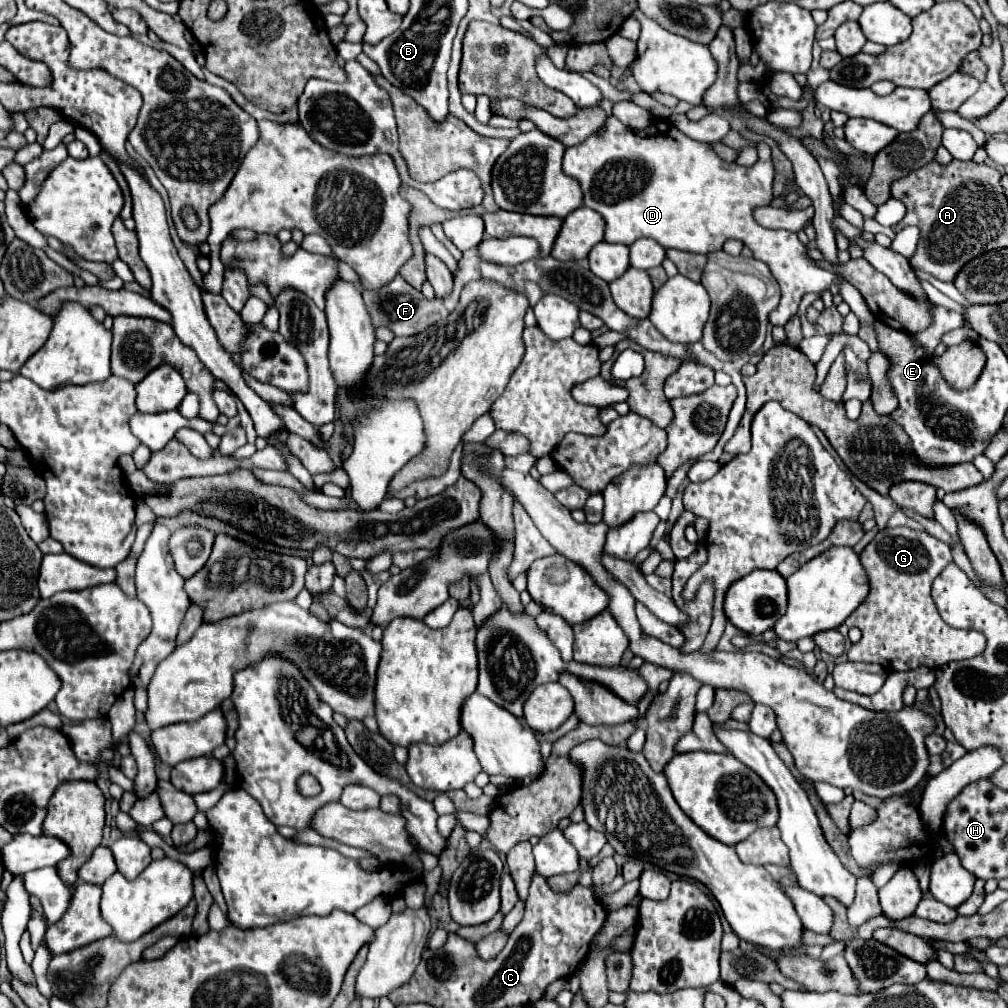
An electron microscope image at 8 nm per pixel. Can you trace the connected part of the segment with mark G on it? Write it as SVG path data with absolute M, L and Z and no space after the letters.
M909 527L883 529L859 555L869 575L871 591L845 621L847 627L859 627L863 637L847 651L849 661L877 663L889 671L907 671L917 667L939 669L945 663L971 659L985 649L985 635L949 627L931 599L933 579L953 563L949 545Z

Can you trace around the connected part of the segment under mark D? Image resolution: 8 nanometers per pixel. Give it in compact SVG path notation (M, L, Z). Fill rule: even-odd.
M607 117L603 131L593 133L581 145L569 147L563 157L563 171L575 177L583 189L583 201L593 211L601 213L607 221L605 241L631 245L635 239L651 237L659 241L665 249L681 249L689 253L709 255L711 251L721 251L727 239L737 239L747 245L755 259L769 265L773 277L781 287L781 301L775 311L769 313L771 325L785 325L799 307L799 301L805 293L823 293L837 281L837 277L815 265L807 255L807 247L799 243L797 235L791 231L771 231L761 227L753 219L753 211L773 201L773 161L771 149L767 143L757 145L759 159L753 167L741 167L737 163L727 163L719 159L709 143L695 141L683 135L671 121L653 119L645 129L631 129L615 117Z

